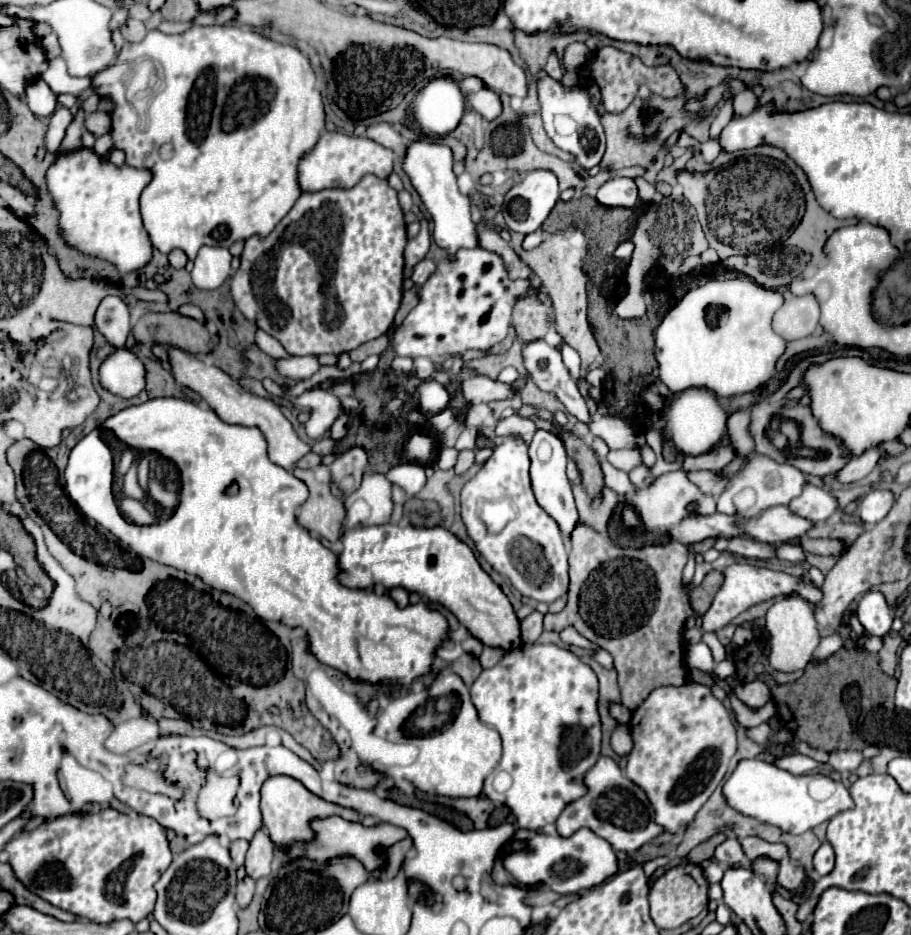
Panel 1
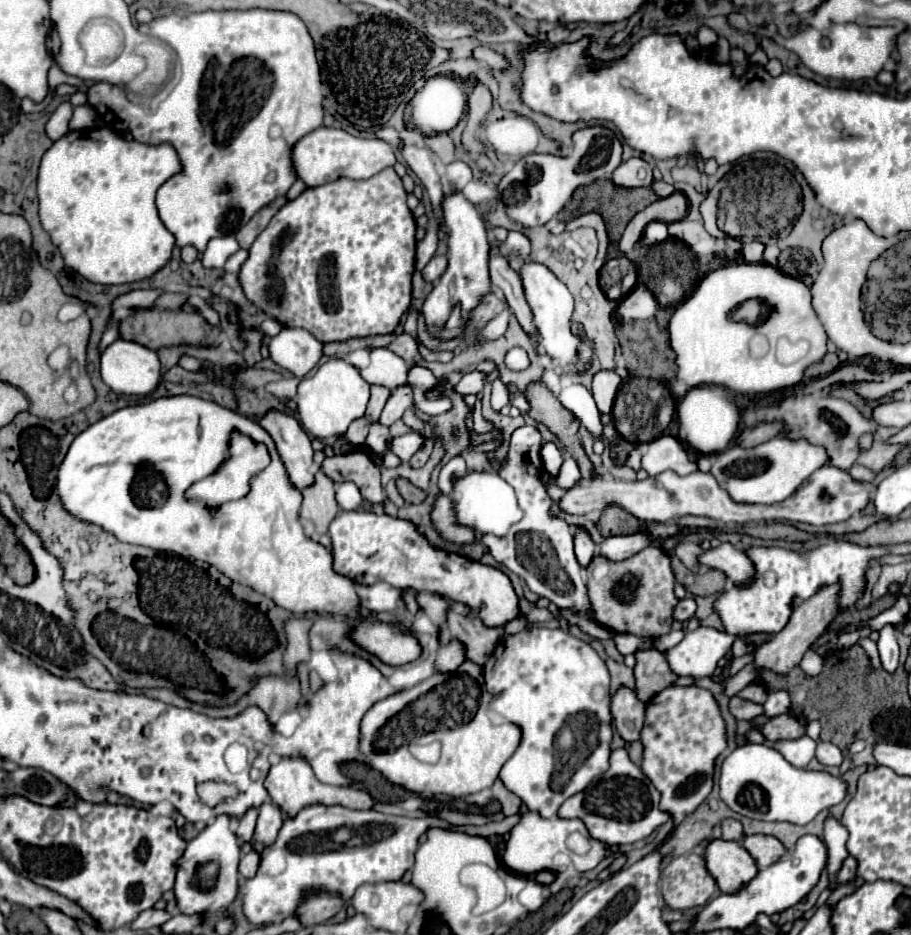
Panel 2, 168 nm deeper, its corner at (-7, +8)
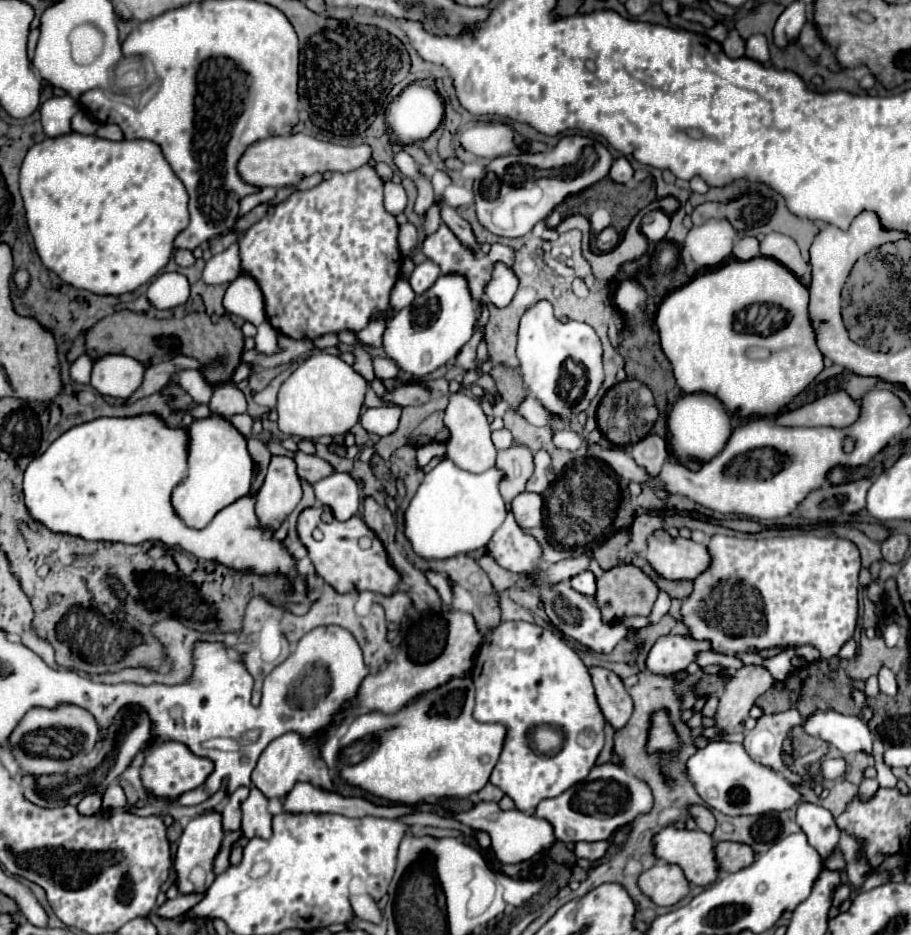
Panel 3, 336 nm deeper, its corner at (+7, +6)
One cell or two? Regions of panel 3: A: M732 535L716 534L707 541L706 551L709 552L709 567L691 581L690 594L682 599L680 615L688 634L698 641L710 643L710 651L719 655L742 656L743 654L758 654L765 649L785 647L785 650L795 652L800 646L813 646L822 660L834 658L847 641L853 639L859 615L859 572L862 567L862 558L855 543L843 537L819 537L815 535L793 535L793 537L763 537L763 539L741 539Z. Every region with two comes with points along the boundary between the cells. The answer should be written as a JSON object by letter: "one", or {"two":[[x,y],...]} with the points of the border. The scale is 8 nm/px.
{"A":"one"}

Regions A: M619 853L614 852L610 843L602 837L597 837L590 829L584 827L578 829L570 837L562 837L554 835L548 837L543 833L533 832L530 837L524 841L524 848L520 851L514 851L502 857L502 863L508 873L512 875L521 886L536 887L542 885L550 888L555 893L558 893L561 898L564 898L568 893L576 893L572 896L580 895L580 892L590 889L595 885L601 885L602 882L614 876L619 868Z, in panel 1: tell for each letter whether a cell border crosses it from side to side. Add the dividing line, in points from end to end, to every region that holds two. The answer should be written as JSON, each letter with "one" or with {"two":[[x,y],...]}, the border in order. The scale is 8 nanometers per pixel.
{"A":"one"}

